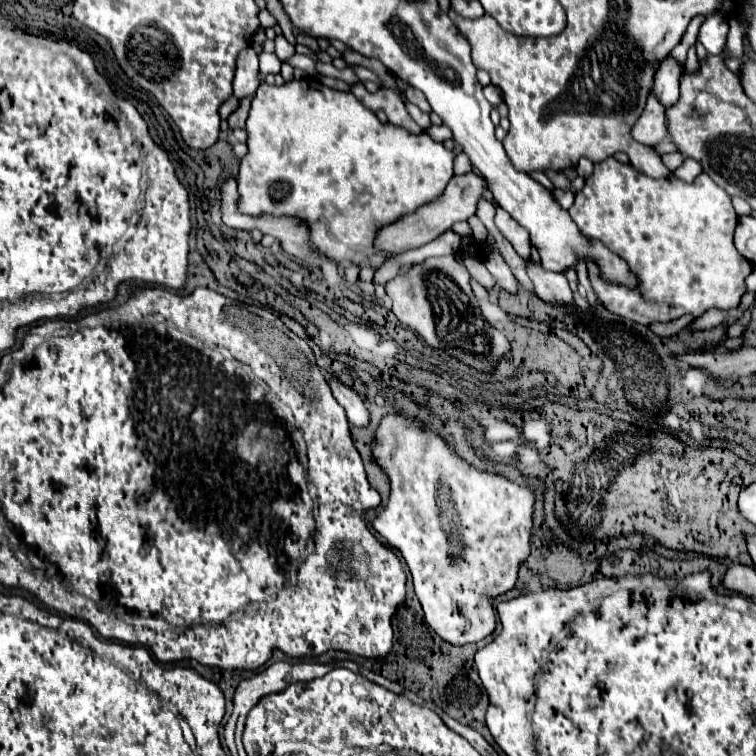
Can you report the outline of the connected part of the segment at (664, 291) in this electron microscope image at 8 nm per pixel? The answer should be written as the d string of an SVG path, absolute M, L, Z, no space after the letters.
M608 158L594 164L592 176L586 180L586 186L576 192L576 202L568 214L580 232L602 240L614 254L624 258L630 270L640 278L640 292L632 292L628 288L606 286L600 280L598 270L594 266L588 268L590 282L600 302L614 314L630 318L638 324L668 322L684 314L702 316L712 306L730 310L738 306L742 294L746 292L744 278L752 272L752 264L736 250L732 242L738 216L732 208L730 196L704 172L692 184L676 180L674 176L654 180L638 172L632 164L620 164L616 158Z

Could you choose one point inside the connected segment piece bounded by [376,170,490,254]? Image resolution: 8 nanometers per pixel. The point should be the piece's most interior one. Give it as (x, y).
(460, 199)

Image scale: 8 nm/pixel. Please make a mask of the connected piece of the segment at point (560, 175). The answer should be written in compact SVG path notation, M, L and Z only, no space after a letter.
M547 170L544 173L546 174L546 176L548 176L548 178L550 178L551 182L556 188L570 190L570 180L562 171L556 172L552 170Z

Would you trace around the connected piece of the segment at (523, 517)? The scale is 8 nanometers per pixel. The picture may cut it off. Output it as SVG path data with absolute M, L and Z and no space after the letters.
M386 416L382 422L380 422L380 428L378 428L378 434L376 434L376 440L374 440L374 458L376 462L384 468L384 472L388 474L390 478L390 502L388 506L376 516L376 520L372 522L374 530L392 546L392 548L398 548L400 554L404 556L408 568L410 568L410 574L412 574L412 580L414 580L414 592L422 604L422 610L424 610L424 618L428 622L428 626L442 638L446 640L448 644L452 646L464 646L468 642L478 642L482 638L486 638L488 634L494 632L496 628L496 616L494 616L494 598L512 590L514 584L516 584L516 574L518 574L518 566L522 560L528 558L530 554L530 528L532 528L532 504L534 504L534 492L530 488L524 488L524 486L518 486L516 482L510 482L508 478L502 478L502 476L496 476L492 472L480 472L476 470L474 466L466 464L464 460L460 460L448 446L446 442L436 436L436 434L430 434L418 426L412 426L412 424L406 424L406 420L402 416Z

